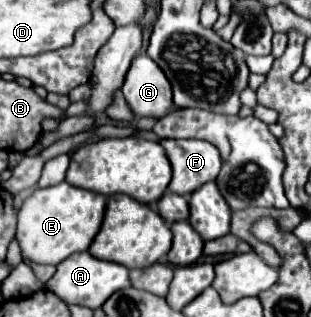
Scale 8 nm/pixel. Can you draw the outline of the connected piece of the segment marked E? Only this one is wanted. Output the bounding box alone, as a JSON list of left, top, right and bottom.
[16,182,106,264]

